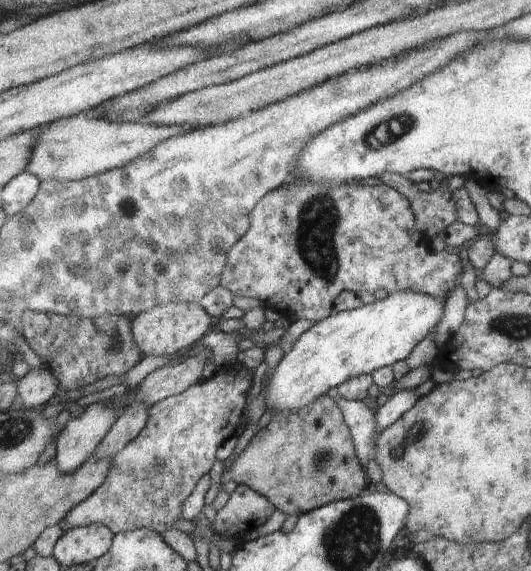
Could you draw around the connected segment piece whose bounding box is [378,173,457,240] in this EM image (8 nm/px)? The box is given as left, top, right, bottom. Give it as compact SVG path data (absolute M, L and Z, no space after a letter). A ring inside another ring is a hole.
M385 173L378 178L385 186L396 190L408 200L415 216L415 230L428 240L457 220L452 194L442 185L430 191L422 191L405 175Z

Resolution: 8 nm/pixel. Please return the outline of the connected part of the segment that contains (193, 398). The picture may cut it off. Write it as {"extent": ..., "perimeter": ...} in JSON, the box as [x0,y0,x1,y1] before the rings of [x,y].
{"extent":[66,365,254,535],"perimeter":[[[232,365],[227,369],[218,369],[210,378],[210,380],[201,380],[191,385],[187,390],[184,390],[181,394],[173,395],[172,397],[163,399],[157,404],[150,406],[149,408],[149,420],[147,421],[146,427],[136,436],[134,441],[128,442],[125,448],[115,457],[113,462],[113,468],[111,469],[111,474],[107,479],[107,482],[91,497],[88,501],[82,502],[75,509],[71,510],[71,514],[66,518],[66,521],[70,528],[76,527],[88,527],[91,525],[105,525],[110,528],[110,530],[115,532],[115,535],[119,533],[124,533],[125,531],[134,531],[135,529],[140,529],[145,527],[154,530],[156,533],[162,533],[167,529],[172,528],[172,522],[178,518],[180,515],[180,510],[182,510],[182,502],[192,494],[192,490],[196,488],[198,480],[210,470],[210,466],[214,464],[214,456],[218,452],[218,448],[230,438],[230,436],[235,436],[234,432],[238,430],[238,424],[240,424],[240,416],[242,416],[242,410],[244,410],[244,402],[246,402],[246,392],[250,388],[250,378],[254,372],[238,365]]]}

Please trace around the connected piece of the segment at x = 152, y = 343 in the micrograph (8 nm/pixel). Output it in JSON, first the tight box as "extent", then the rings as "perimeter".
{"extent":[132,303,210,357],"perimeter":[[[161,303],[143,314],[133,316],[132,335],[135,336],[135,344],[147,357],[149,355],[168,356],[174,355],[178,350],[192,342],[202,338],[204,332],[210,328],[210,316],[199,303]]]}

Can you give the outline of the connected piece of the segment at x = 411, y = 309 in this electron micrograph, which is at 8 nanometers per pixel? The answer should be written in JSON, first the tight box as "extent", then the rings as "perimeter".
{"extent":[266,291,444,413],"perimeter":[[[395,291],[374,304],[362,304],[356,309],[333,312],[324,321],[314,323],[306,330],[280,360],[270,378],[266,407],[270,407],[273,412],[294,413],[307,405],[313,405],[318,397],[323,397],[330,389],[338,387],[350,378],[371,375],[377,369],[390,367],[390,364],[398,360],[404,361],[410,356],[412,348],[436,328],[442,314],[444,302],[422,291]]]}

